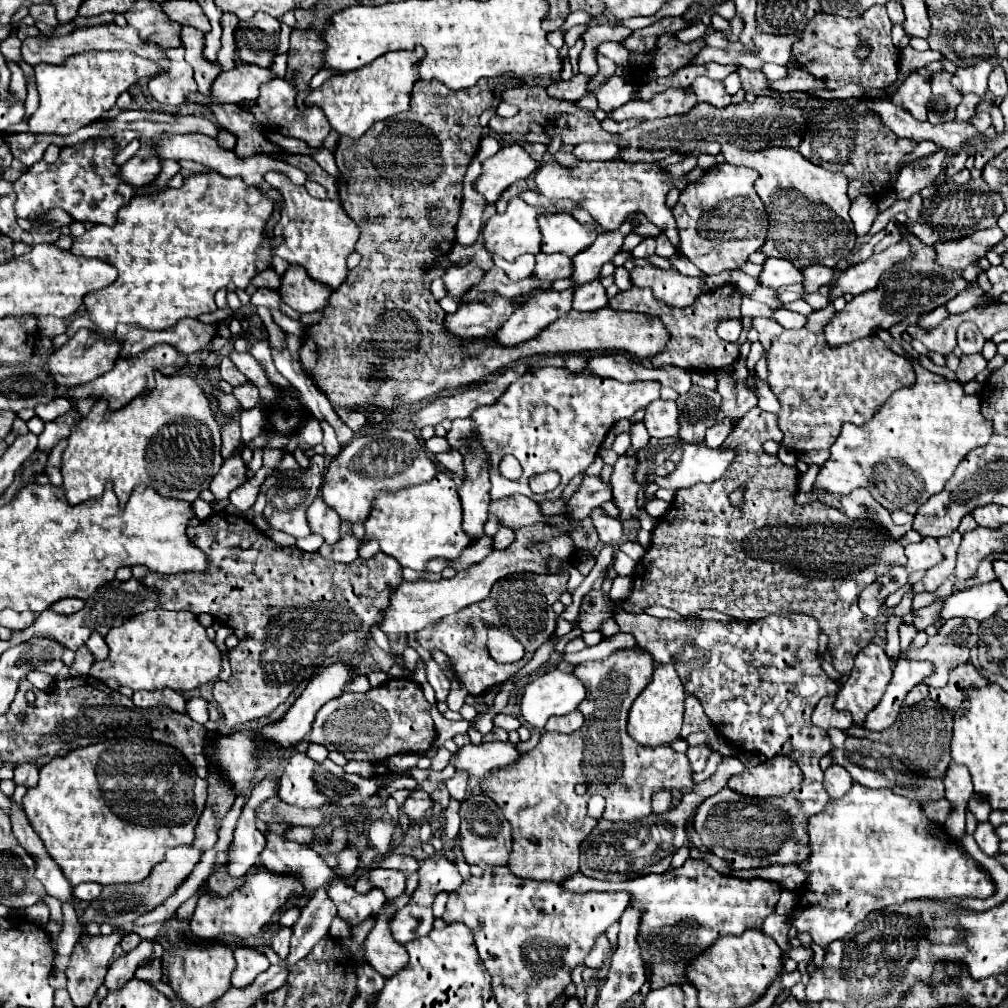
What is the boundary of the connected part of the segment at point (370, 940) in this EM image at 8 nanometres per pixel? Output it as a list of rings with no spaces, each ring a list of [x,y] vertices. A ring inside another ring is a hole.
[[[387,908],[381,912],[375,928],[369,932],[365,940],[365,960],[367,964],[377,970],[381,976],[391,978],[407,964],[407,952],[403,944],[395,942],[389,930],[389,918],[393,916],[395,908]]]

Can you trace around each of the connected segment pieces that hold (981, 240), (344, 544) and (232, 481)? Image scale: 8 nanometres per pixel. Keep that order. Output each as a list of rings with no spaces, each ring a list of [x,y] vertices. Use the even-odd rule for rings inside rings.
[[[995,226],[989,230],[979,230],[977,234],[969,234],[965,238],[955,238],[955,240],[941,240],[933,244],[933,250],[937,254],[937,264],[945,268],[955,268],[963,270],[967,268],[973,260],[979,260],[985,256],[985,252],[997,244],[1005,234]]]
[[[347,536],[347,538],[341,538],[337,544],[333,546],[321,546],[321,554],[325,558],[331,558],[335,562],[353,562],[357,558],[357,550],[359,550],[359,542],[353,538],[353,536]]]
[[[241,448],[229,460],[223,462],[221,470],[217,472],[217,476],[213,478],[213,482],[209,486],[209,490],[213,492],[213,496],[217,500],[227,500],[227,496],[245,482],[247,468],[245,468],[243,460],[239,458],[239,452],[241,452]]]

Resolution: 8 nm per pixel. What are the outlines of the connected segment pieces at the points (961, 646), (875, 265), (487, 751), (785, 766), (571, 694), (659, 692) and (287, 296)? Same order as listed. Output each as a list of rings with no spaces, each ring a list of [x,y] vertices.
[[[961,618],[947,620],[923,648],[909,646],[907,650],[899,652],[899,658],[931,662],[933,674],[931,678],[925,678],[923,684],[943,688],[949,682],[949,672],[955,666],[967,662],[969,658],[967,642],[977,642],[979,634],[977,628],[979,628],[977,620],[961,620]]]
[[[901,240],[899,244],[887,248],[885,252],[881,254],[873,254],[869,260],[865,262],[859,262],[855,266],[851,266],[839,280],[837,284],[833,286],[833,292],[831,292],[831,298],[837,298],[837,296],[843,296],[843,294],[861,294],[865,290],[875,290],[877,284],[879,284],[879,278],[883,272],[891,270],[897,262],[905,260],[911,256],[911,246],[907,240]]]
[[[485,742],[485,744],[467,744],[459,748],[449,760],[455,770],[463,770],[469,776],[485,776],[493,768],[503,768],[515,762],[521,754],[515,750],[511,742]]]
[[[775,756],[755,768],[729,778],[729,788],[753,798],[785,796],[803,780],[799,766],[787,756]]]
[[[553,670],[527,684],[521,698],[521,718],[531,728],[543,730],[551,716],[569,714],[583,698],[585,686],[573,674]]]
[[[663,664],[653,672],[653,680],[645,690],[637,696],[629,710],[627,720],[627,732],[633,740],[637,740],[643,746],[665,746],[679,738],[681,724],[683,724],[683,700],[685,700],[685,688],[681,686],[681,680],[677,678],[677,672],[673,666]]]
[[[289,266],[281,276],[281,298],[299,314],[325,308],[331,292],[329,286],[309,278],[307,270],[301,266]]]

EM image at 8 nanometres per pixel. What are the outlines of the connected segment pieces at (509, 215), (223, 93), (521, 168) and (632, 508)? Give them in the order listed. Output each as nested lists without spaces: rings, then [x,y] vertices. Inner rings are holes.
[[[513,198],[507,206],[507,210],[503,214],[495,214],[491,216],[481,234],[483,234],[483,240],[485,240],[485,250],[493,256],[501,256],[505,258],[507,262],[513,262],[515,258],[519,258],[521,254],[537,254],[539,248],[541,248],[541,232],[539,232],[539,226],[537,226],[537,216],[541,212],[557,212],[555,206],[549,206],[549,208],[537,208],[537,206],[529,206],[525,204],[521,198]]]
[[[239,66],[227,72],[221,72],[213,82],[213,98],[201,98],[201,94],[191,94],[187,102],[209,106],[209,102],[241,102],[257,98],[259,86],[273,78],[271,70],[259,66]]]
[[[519,144],[503,146],[495,156],[483,162],[483,172],[475,182],[475,190],[487,204],[495,204],[505,188],[517,180],[529,178],[539,164]]]
[[[619,456],[611,476],[613,498],[615,498],[615,506],[619,508],[619,520],[623,524],[631,522],[637,512],[637,492],[641,484],[633,480],[635,466],[637,466],[637,460],[633,456]]]

